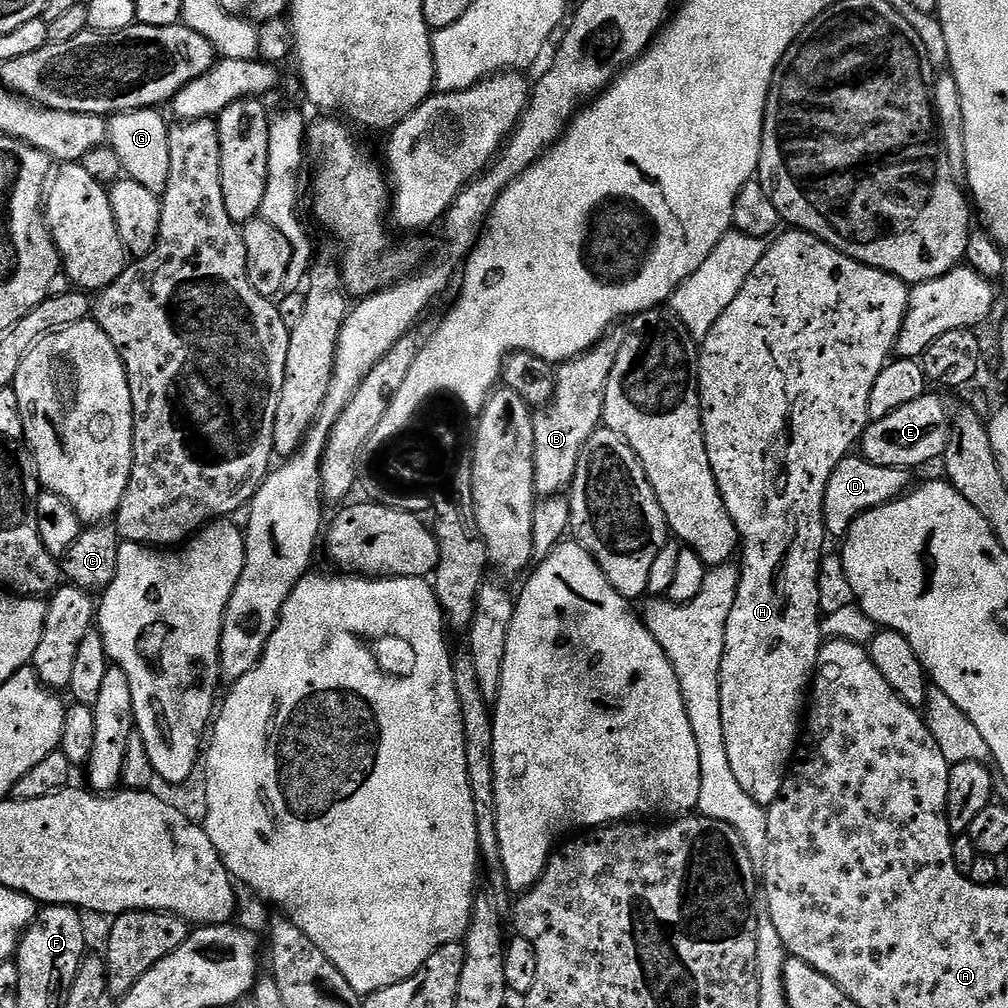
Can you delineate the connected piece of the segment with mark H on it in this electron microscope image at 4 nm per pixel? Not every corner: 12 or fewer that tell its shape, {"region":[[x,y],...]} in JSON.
{"region":[[773,239],[700,352],[744,564],[722,734],[780,796],[817,669],[830,474],[909,285]]}

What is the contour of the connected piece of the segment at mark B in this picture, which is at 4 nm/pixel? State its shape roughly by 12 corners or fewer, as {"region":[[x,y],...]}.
{"region":[[624,336],[556,368],[534,422],[537,497],[567,493]]}

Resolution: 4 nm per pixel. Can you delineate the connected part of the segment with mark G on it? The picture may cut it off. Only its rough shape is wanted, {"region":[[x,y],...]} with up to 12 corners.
{"region":[[155,108],[117,112],[110,146],[124,176],[168,189],[170,124]]}

